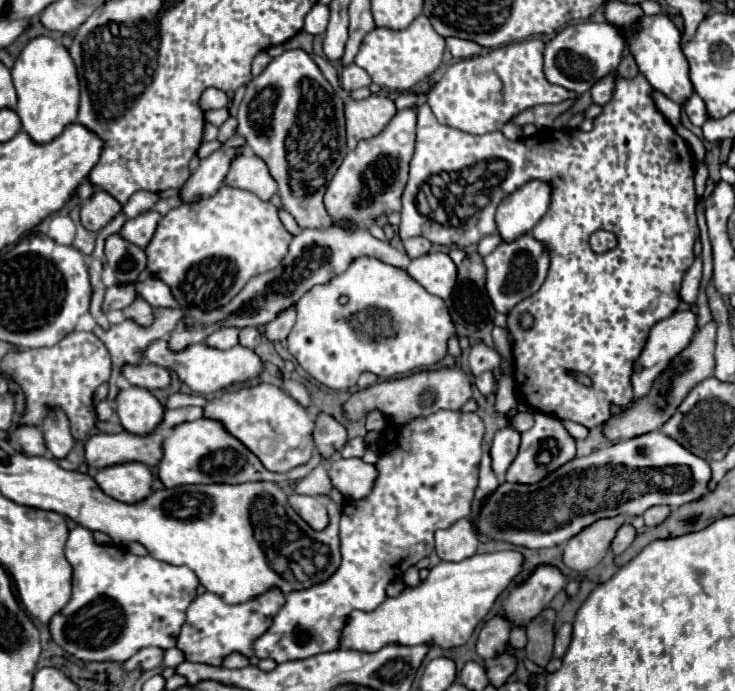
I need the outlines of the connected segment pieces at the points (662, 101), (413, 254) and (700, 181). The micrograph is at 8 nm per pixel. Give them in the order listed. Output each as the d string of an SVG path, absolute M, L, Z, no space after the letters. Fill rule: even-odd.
M654 91L652 97L654 97L658 109L664 113L664 117L670 121L670 125L676 127L676 125L682 123L682 107L680 105L676 105L674 101L670 101L666 95L662 95L658 91Z
M410 237L410 239L404 241L404 247L406 247L408 257L410 259L416 259L420 255L426 255L430 251L432 243L428 239L424 239L424 237Z
M700 161L697 164L695 174L694 174L694 183L695 183L695 192L697 196L702 197L706 187L706 181L709 178L708 167L704 161Z

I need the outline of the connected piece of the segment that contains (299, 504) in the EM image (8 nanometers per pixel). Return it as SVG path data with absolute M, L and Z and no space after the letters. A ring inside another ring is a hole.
M292 493L288 497L290 507L316 531L324 529L328 525L328 511L322 505L322 499L318 497L308 497L308 495L296 495Z

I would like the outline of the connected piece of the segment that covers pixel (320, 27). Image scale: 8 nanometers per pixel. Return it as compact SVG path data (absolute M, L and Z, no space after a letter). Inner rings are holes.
M316 3L316 5L312 7L312 11L306 15L302 31L312 33L312 35L320 35L320 33L324 33L324 31L326 31L326 25L328 25L328 17L330 17L328 5Z

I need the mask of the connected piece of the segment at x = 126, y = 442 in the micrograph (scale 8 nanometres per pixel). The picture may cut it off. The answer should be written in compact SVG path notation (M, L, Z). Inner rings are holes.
M128 431L98 433L86 441L86 461L96 469L130 461L154 467L162 459L162 441L164 439L158 431L146 437L132 435Z

